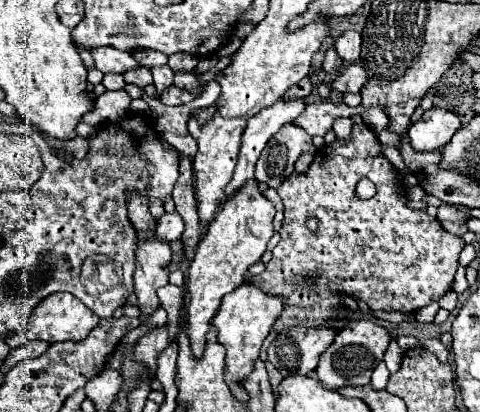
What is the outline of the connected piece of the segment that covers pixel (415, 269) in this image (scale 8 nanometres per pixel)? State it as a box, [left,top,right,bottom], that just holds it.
[252,124,464,332]

